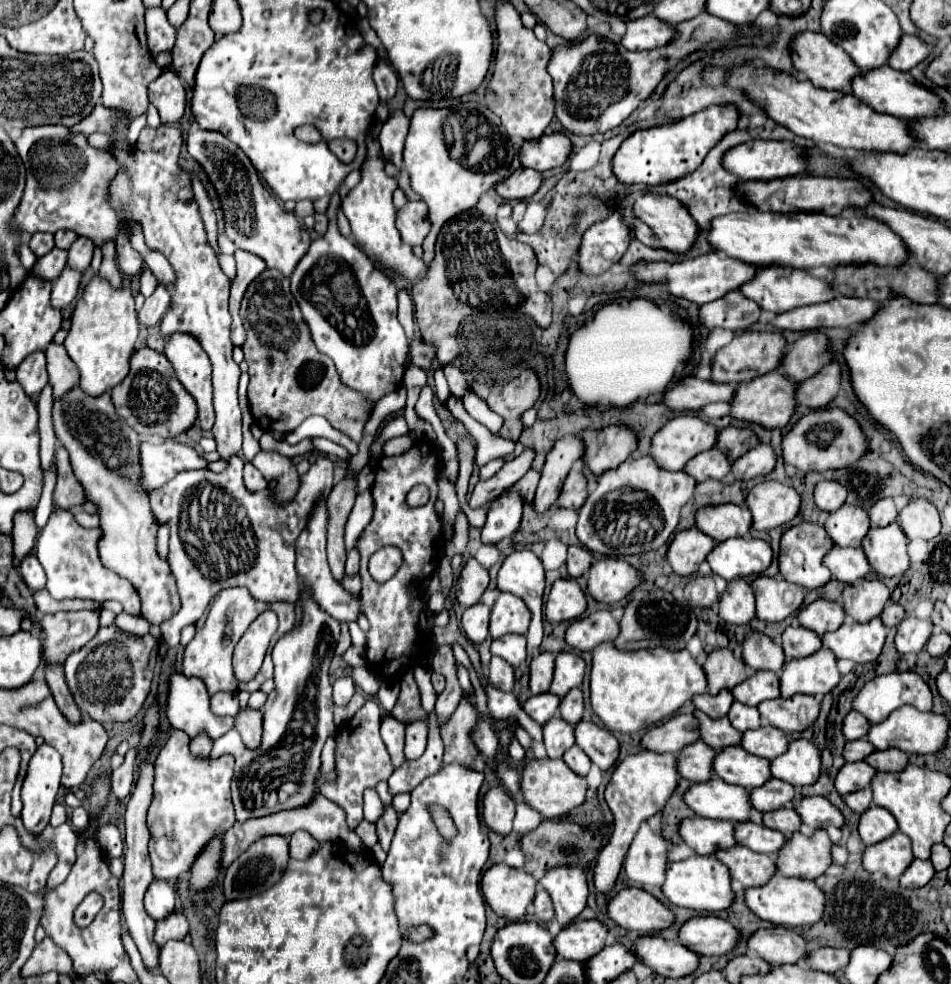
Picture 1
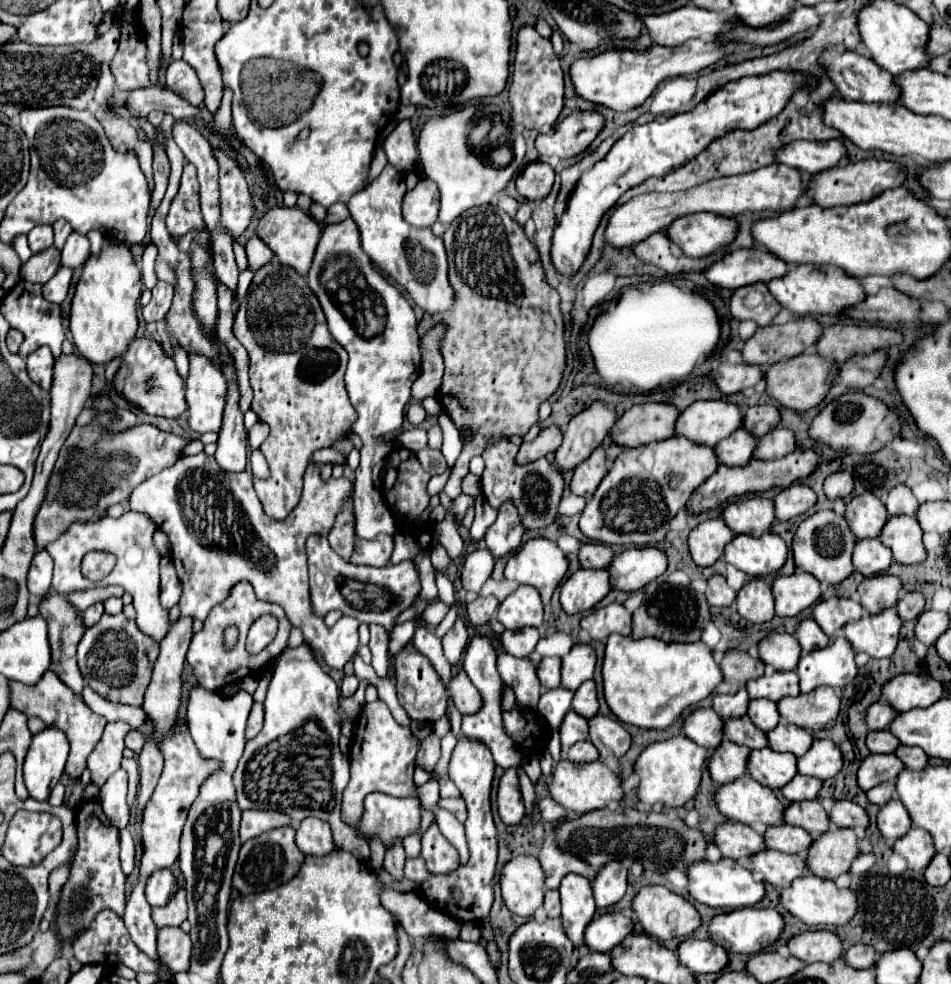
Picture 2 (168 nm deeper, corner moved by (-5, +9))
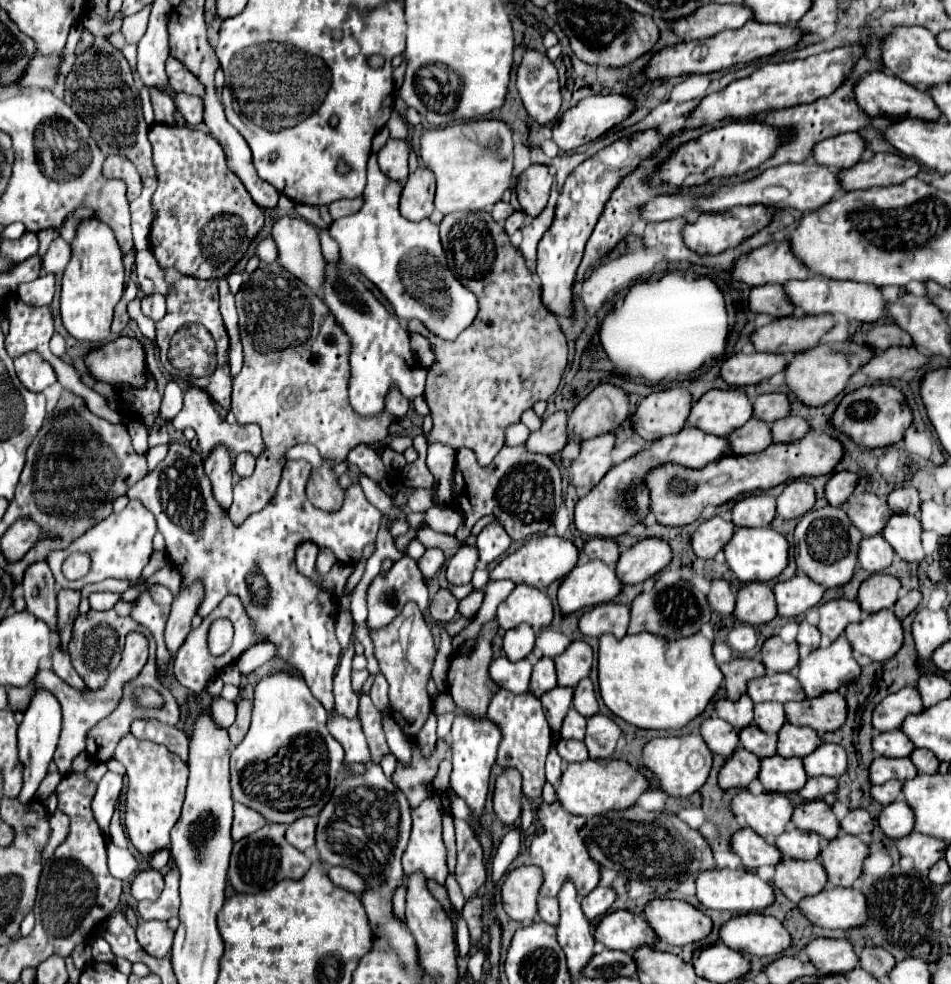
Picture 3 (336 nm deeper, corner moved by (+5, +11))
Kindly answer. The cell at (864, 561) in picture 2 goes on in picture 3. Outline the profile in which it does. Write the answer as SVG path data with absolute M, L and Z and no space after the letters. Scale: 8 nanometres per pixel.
M882 535L874 537L864 537L864 543L860 543L860 567L866 569L868 573L880 573L886 567L892 565L894 559L894 549L886 543Z

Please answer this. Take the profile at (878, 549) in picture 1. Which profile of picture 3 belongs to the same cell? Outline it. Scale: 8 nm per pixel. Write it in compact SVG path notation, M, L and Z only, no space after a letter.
M892 515L884 527L884 539L894 547L894 551L904 561L922 561L924 549L920 543L920 521L914 515Z

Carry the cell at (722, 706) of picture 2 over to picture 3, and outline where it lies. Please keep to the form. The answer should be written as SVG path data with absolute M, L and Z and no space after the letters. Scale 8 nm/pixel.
M742 695L740 701L736 701L736 703L732 703L728 699L720 699L716 703L716 713L720 719L728 721L738 731L748 725L754 725L754 703L752 703L752 699L748 699L748 695Z

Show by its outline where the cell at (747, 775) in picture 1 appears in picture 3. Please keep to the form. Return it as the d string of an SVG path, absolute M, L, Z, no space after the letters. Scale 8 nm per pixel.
M774 755L774 757L762 759L762 769L758 779L766 791L790 793L790 791L800 791L808 781L808 775L804 771L804 763L800 757L786 759L786 757Z

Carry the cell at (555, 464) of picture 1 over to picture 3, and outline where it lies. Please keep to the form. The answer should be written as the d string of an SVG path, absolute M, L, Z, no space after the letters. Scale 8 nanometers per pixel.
M602 383L576 405L576 409L570 413L568 427L576 431L574 437L578 441L584 441L584 439L592 439L592 437L598 437L598 435L604 435L604 433L610 433L610 431L618 429L628 419L628 415L630 415L628 393L622 387Z

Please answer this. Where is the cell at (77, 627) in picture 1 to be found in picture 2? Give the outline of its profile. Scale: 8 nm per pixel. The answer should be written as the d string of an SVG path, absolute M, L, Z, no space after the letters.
M96 603L96 605L88 607L86 611L82 611L82 613L80 613L80 617L82 617L82 625L84 625L86 629L88 629L88 627L92 627L92 625L96 625L96 623L100 621L102 613L104 613L104 605L102 605L102 603Z

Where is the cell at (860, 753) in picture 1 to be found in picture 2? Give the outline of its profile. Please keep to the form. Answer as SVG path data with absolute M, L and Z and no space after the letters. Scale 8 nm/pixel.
M870 731L866 737L866 747L872 753L894 753L894 749L900 745L900 741L890 731Z

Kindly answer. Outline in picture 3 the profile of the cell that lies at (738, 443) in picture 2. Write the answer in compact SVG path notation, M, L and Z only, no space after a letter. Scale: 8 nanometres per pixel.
M750 419L744 427L736 429L732 435L728 435L732 443L732 453L760 453L766 447L772 445L772 431L770 423L764 423L760 419Z

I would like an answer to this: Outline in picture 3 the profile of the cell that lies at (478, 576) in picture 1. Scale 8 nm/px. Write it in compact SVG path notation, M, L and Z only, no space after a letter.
M464 545L448 561L446 577L450 585L464 585L472 581L472 573L478 563L478 549L474 545Z

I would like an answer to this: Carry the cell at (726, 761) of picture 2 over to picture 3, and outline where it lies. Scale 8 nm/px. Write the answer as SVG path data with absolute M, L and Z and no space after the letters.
M744 747L736 749L736 755L726 761L726 765L720 771L720 787L732 789L732 787L748 787L760 771L760 759L752 755L750 751L744 751Z

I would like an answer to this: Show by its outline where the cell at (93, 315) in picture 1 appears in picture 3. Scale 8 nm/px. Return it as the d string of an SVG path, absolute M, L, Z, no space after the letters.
M98 219L80 221L76 237L70 243L72 257L61 282L60 315L68 333L80 341L102 343L110 337L110 323L116 303L126 287L122 251L106 223Z

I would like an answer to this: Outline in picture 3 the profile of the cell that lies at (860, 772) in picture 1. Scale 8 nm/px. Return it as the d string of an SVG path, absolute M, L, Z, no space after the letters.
M876 757L870 767L870 779L874 785L886 783L890 779L908 781L918 775L918 769L912 765L910 759L888 759L888 757Z

